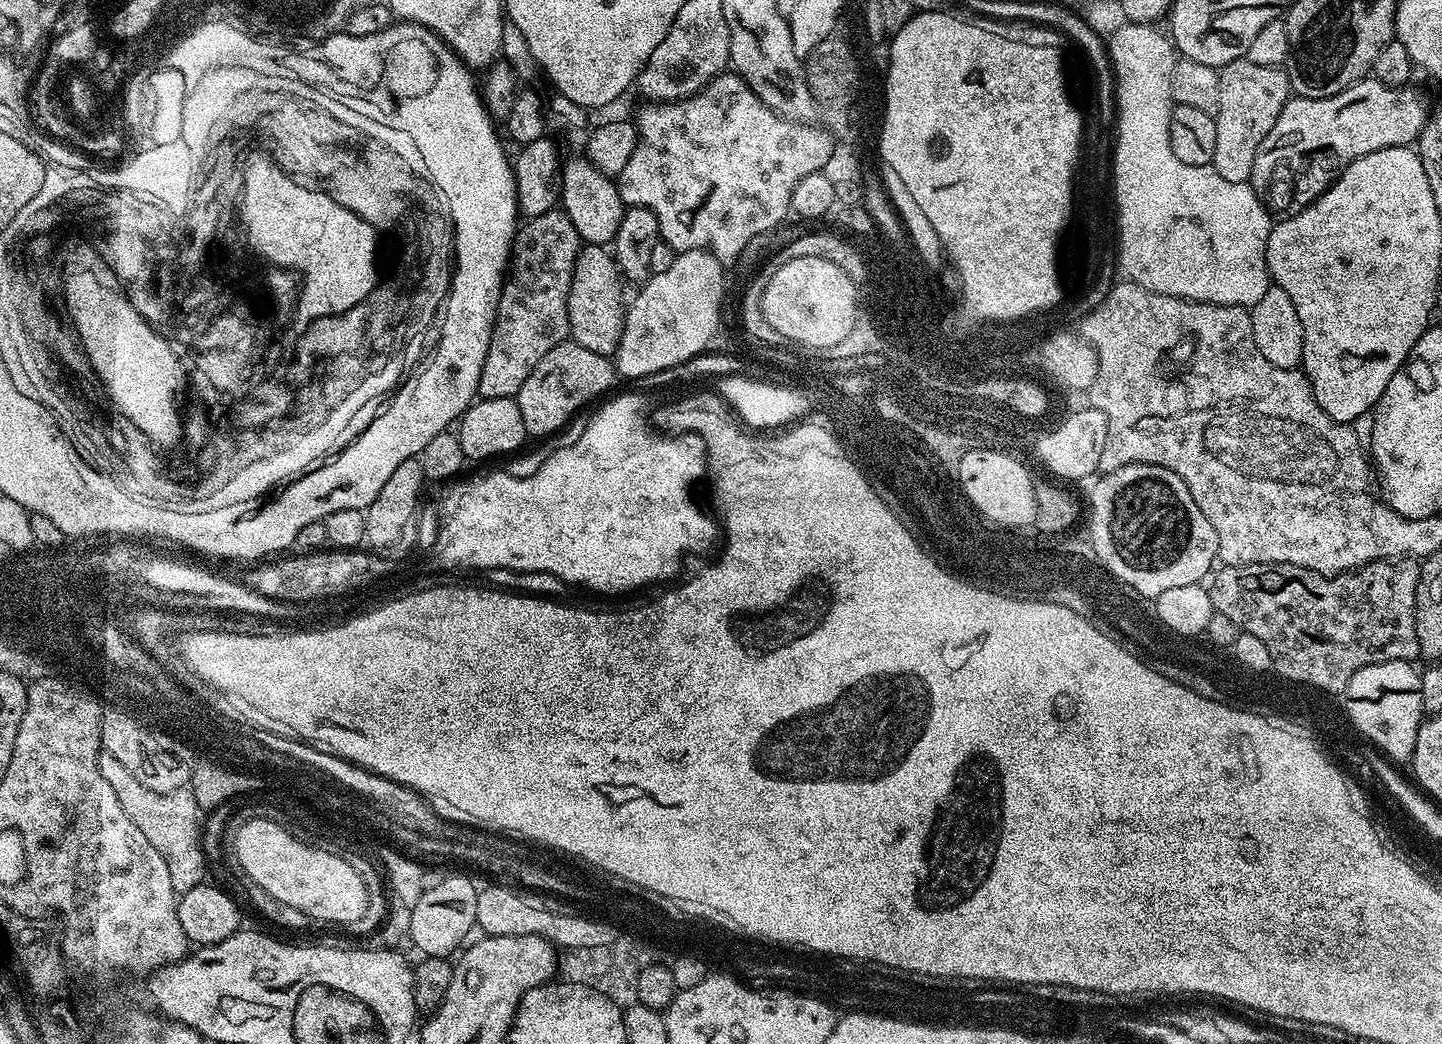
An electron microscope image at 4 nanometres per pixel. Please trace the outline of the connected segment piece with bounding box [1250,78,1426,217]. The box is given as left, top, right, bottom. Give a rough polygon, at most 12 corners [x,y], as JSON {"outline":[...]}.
{"outline":[[1365,78],[1290,98],[1250,181],[1296,216],[1366,154],[1411,145],[1426,111]]}

